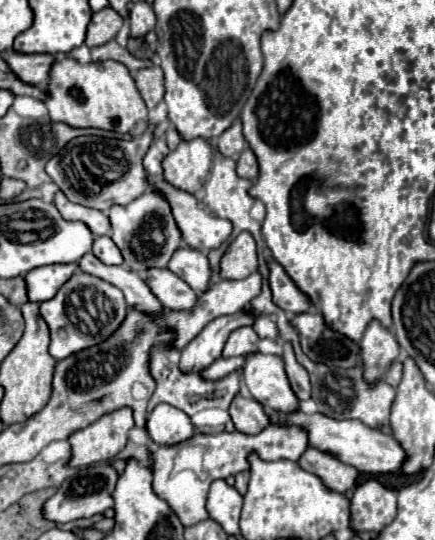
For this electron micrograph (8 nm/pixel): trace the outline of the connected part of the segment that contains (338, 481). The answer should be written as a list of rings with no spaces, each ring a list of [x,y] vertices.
[[[309,447],[305,451],[305,455],[301,455],[299,465],[305,471],[321,477],[323,483],[331,491],[337,491],[337,493],[345,493],[345,491],[353,489],[353,485],[357,481],[357,475],[359,475],[355,467],[345,465],[337,457],[333,457],[329,453],[323,453],[323,451],[317,451],[315,447]]]

